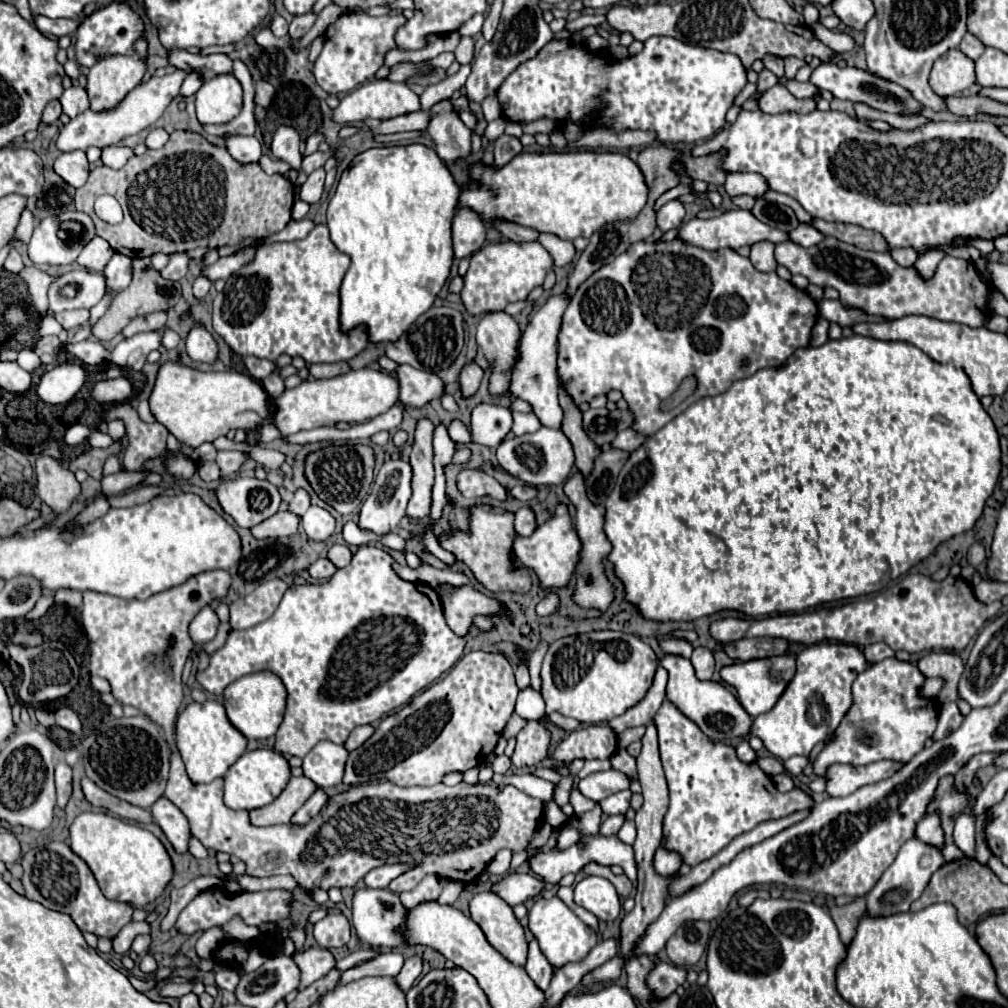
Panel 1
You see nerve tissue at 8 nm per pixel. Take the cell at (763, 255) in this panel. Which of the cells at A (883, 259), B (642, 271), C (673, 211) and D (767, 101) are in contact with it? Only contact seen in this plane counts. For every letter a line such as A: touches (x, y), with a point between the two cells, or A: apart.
A: touches (774, 255)
B: touches (756, 268)
C: apart
D: apart

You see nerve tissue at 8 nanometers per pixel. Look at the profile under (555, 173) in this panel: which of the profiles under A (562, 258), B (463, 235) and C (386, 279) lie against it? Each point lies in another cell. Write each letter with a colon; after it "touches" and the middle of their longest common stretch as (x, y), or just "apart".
A: touches (556, 235)
B: touches (476, 212)
C: touches (459, 197)

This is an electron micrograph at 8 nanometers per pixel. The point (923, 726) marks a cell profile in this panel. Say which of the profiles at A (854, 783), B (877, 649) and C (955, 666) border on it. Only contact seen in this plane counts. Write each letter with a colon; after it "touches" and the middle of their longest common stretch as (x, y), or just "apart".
A: touches (864, 762)
B: touches (882, 660)
C: touches (920, 671)

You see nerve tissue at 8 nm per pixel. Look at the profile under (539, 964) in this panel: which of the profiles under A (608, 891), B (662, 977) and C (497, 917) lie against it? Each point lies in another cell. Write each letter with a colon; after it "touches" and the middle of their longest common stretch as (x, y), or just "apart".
A: apart
B: apart
C: touches (527, 955)

